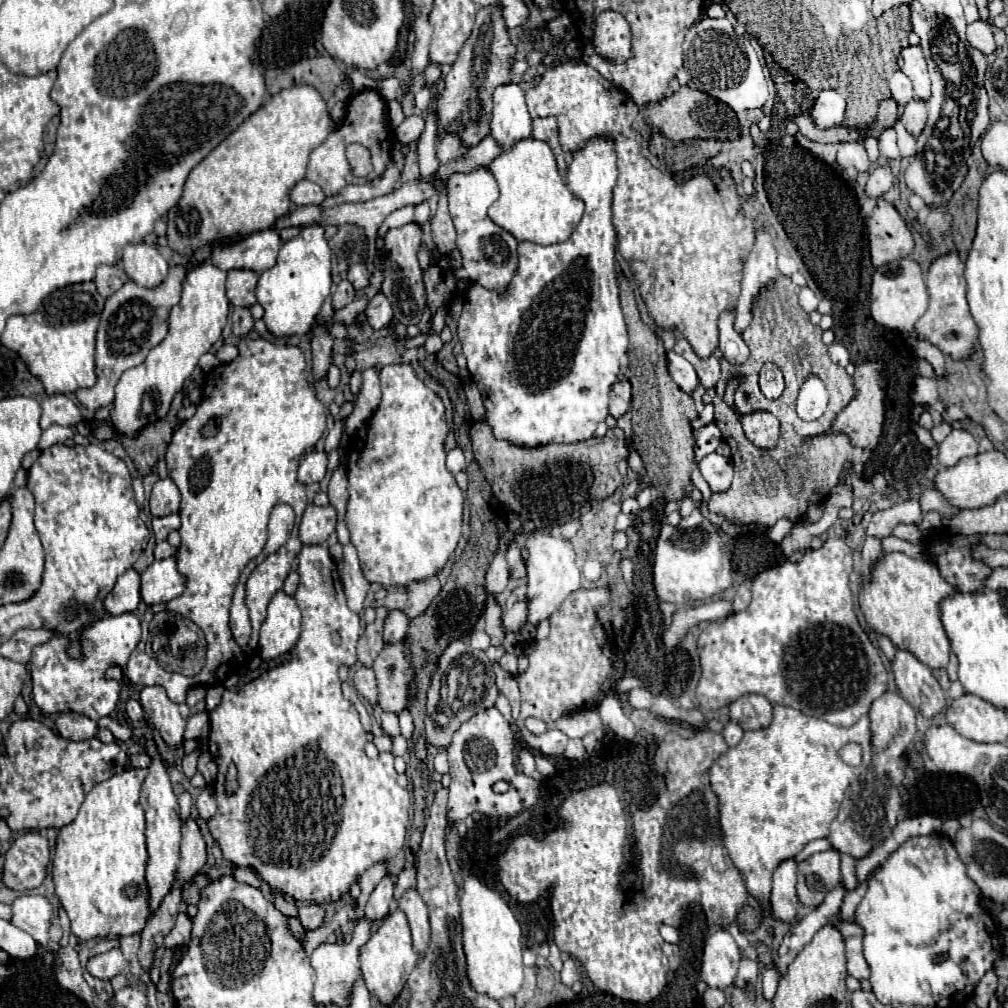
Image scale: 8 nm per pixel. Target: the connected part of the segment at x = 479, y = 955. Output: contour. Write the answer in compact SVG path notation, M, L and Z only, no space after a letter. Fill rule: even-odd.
M467 876L461 894L461 924L463 924L463 952L467 962L467 978L475 992L503 1000L515 996L523 984L521 962L521 926L507 902L479 878Z

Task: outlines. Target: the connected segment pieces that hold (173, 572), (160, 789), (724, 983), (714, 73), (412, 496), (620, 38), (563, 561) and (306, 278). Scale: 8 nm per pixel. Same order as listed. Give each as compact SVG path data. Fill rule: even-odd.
M175 558L155 560L141 574L141 600L147 606L169 602L185 590L185 578L177 570Z
M141 740L141 744L145 746L145 752L153 758L151 766L149 766L149 774L143 782L141 788L141 804L145 808L145 818L147 818L147 868L145 868L145 876L147 876L147 884L149 884L149 898L147 898L147 906L149 912L153 914L163 898L173 890L173 882L177 880L177 866L179 866L179 844L181 844L181 818L179 818L179 806L177 806L177 798L173 794L171 788L171 780L167 776L167 770L161 762L161 756L155 748L155 744L151 740Z
M725 930L715 932L705 942L701 980L707 982L709 988L719 988L719 990L733 986L739 960L741 960L741 952L733 936Z
M709 16L695 22L683 42L687 68L691 72L691 86L707 92L709 96L729 104L735 112L761 108L769 96L765 76L757 54L749 42L749 36L737 36L733 24L727 18L713 20Z
M409 364L385 366L381 370L381 390L383 398L379 408L349 442L353 454L347 456L345 464L351 494L347 526L365 578L389 588L407 586L439 574L449 556L455 552L461 536L463 492L459 490L453 474L445 468L447 424L441 398L415 376Z
M613 10L597 16L597 28L593 34L593 46L599 56L609 62L623 62L631 58L631 28L627 20Z
M535 530L525 546L529 550L529 558L525 562L529 582L527 582L527 594L525 594L527 622L521 626L521 634L523 634L525 640L533 640L537 626L543 620L549 620L551 614L561 606L561 602L571 592L581 588L581 572L575 566L573 546L565 538L553 538L553 536L547 536L547 534Z
M321 224L305 226L295 238L285 242L279 250L277 264L259 276L255 296L263 306L263 322L267 330L277 336L307 334L331 290L331 250L325 240Z

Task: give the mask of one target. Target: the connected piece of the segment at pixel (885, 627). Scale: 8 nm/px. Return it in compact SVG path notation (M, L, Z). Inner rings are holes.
M891 552L879 558L869 580L863 584L859 600L869 626L877 634L887 636L897 648L909 650L929 668L945 668L949 664L951 646L941 624L939 602L953 592L955 588L941 578L935 564Z

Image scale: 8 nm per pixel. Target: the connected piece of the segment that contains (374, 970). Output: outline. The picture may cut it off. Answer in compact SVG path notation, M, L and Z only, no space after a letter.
M399 908L393 910L381 922L379 930L373 932L373 936L367 940L367 944L363 944L359 948L359 966L361 966L367 990L381 1004L391 1004L399 996L403 984L407 982L409 974L417 966L417 954L413 952L413 944L411 944L411 930L409 930L405 914Z

